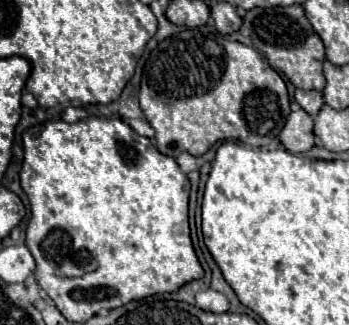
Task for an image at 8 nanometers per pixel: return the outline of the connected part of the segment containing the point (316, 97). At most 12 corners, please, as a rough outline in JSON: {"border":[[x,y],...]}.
{"border":[[296,90],[294,98],[310,116],[324,106],[318,90]]}

